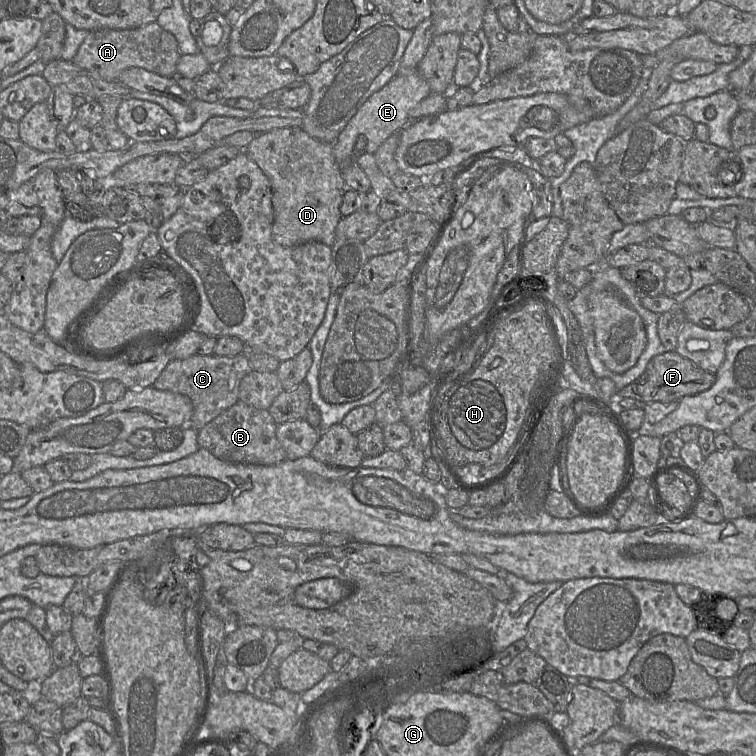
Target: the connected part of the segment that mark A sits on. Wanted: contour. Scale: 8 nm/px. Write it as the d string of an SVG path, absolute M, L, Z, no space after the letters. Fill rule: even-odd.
M153 22L137 28L90 31L72 62L107 81L117 81L123 70L133 67L164 77L177 76L177 63L180 57L175 36Z

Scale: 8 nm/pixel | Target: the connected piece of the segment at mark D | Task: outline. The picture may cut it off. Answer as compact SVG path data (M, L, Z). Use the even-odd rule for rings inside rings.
M292 126L255 134L243 152L260 167L270 181L274 213L273 241L283 247L294 247L310 241L333 245L337 224L343 217L340 206L347 186L332 145L310 136L300 127Z

